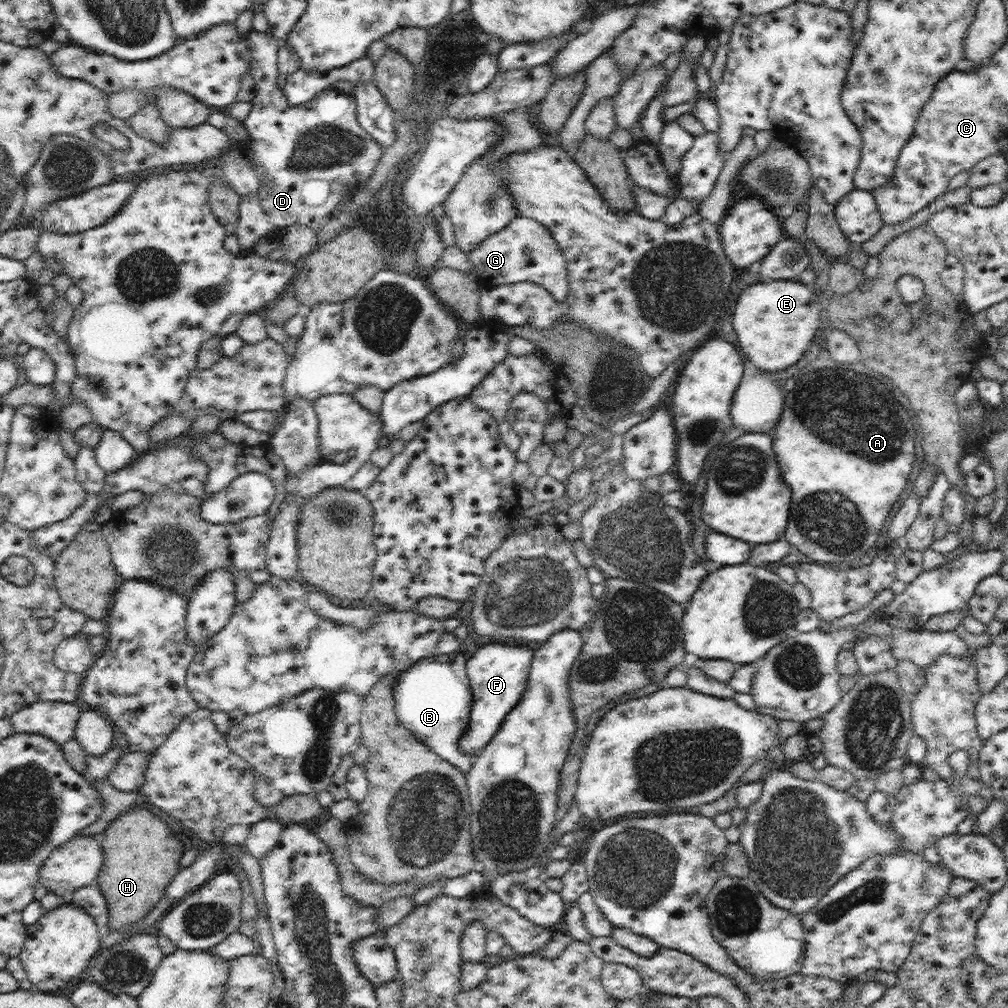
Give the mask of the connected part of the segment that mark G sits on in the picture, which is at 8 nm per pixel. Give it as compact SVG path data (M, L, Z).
M532 217L513 218L508 226L478 243L467 257L474 275L478 278L480 289L492 290L512 283L535 283L557 302L564 302L570 292L566 260L558 243L552 238L548 228Z

